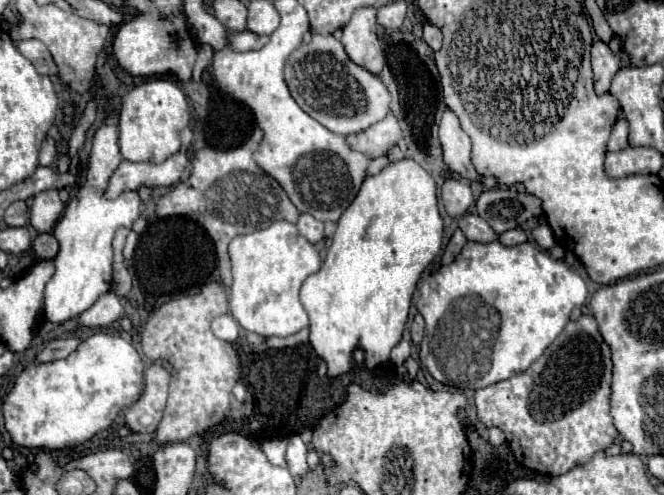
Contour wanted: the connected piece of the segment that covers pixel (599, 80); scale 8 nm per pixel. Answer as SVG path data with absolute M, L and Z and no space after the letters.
M596 41L592 45L592 71L594 71L594 89L598 95L604 95L610 87L612 77L620 69L618 57L608 49L604 41Z

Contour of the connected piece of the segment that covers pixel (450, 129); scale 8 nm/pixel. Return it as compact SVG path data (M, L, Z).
M444 111L438 123L438 139L444 153L444 163L464 179L480 183L482 177L476 173L470 161L470 137L462 131L458 117L452 111Z

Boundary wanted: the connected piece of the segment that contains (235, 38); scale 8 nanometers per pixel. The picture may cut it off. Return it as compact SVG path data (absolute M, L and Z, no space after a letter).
M228 31L228 47L234 51L254 51L262 49L268 43L268 37L250 33L250 31Z

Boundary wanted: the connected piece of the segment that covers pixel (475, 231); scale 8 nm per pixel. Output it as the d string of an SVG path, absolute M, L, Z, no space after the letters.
M466 213L458 219L458 227L464 231L468 241L478 243L492 243L498 239L498 233L476 213Z

